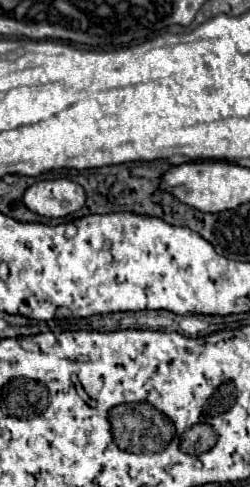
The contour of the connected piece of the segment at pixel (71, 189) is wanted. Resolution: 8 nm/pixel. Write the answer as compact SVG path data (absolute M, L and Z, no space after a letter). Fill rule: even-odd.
M69 179L37 181L25 191L23 203L43 217L65 217L85 205L85 191Z

